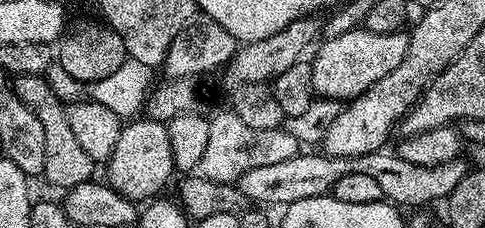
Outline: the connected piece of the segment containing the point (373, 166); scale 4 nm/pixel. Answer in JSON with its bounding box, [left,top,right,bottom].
[238,150,469,209]

